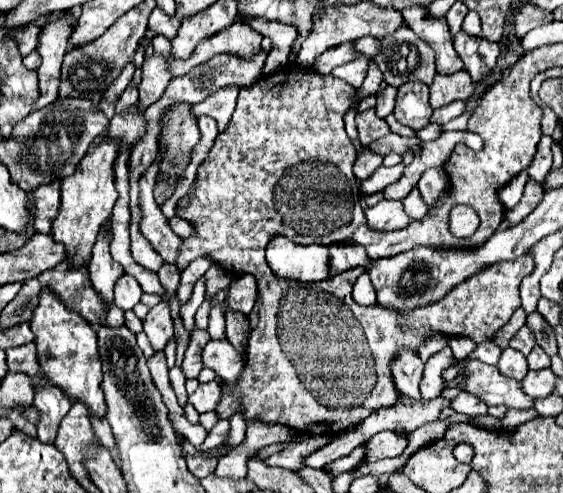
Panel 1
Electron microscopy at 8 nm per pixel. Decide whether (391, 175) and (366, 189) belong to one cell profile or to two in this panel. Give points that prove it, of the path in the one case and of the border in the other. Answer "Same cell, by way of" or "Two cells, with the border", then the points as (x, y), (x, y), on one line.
Same cell, by way of (378, 181)

